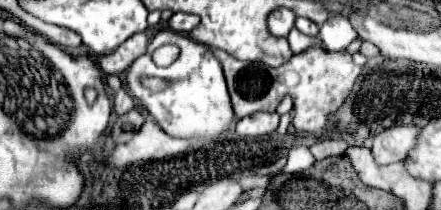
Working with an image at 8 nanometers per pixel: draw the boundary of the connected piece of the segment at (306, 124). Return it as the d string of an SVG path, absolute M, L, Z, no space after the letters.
M308 47L306 51L292 55L288 63L276 69L262 63L238 61L220 49L212 49L212 51L216 53L216 57L224 67L236 121L256 111L274 113L278 103L286 95L290 95L294 101L294 119L292 119L294 129L300 133L312 133L312 135L318 135L328 127L330 115L334 115L344 105L344 101L354 91L358 77L362 75L362 69L352 61L352 55L348 51L330 53L322 47Z

